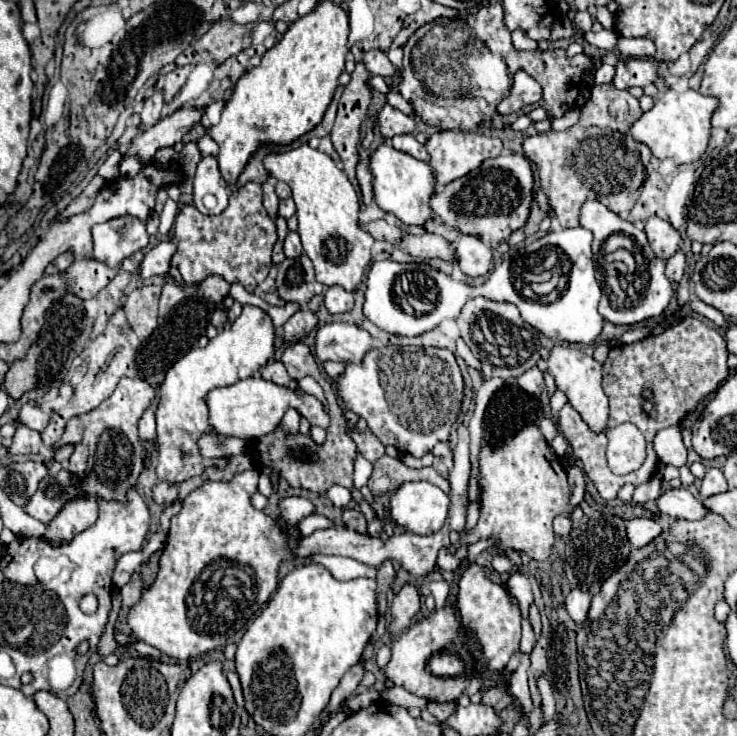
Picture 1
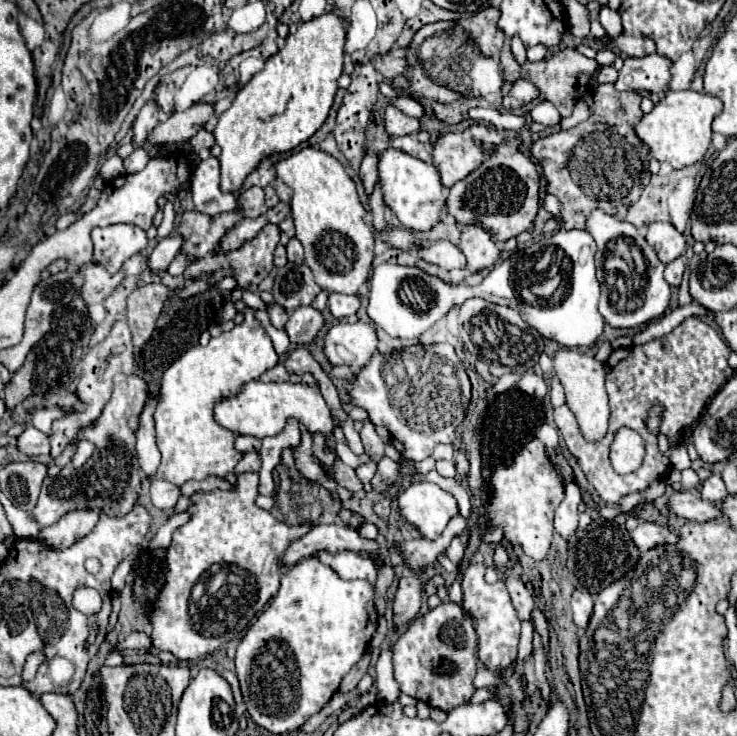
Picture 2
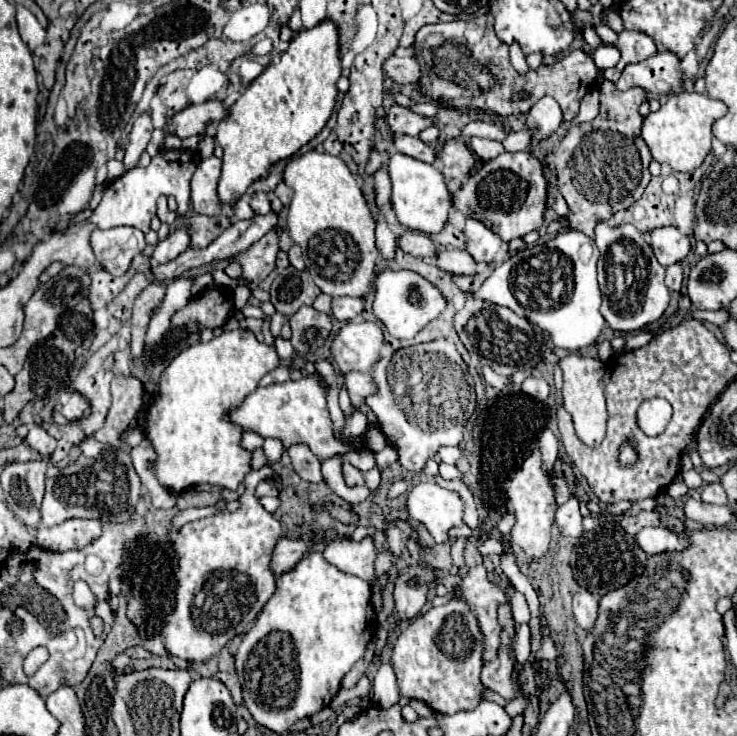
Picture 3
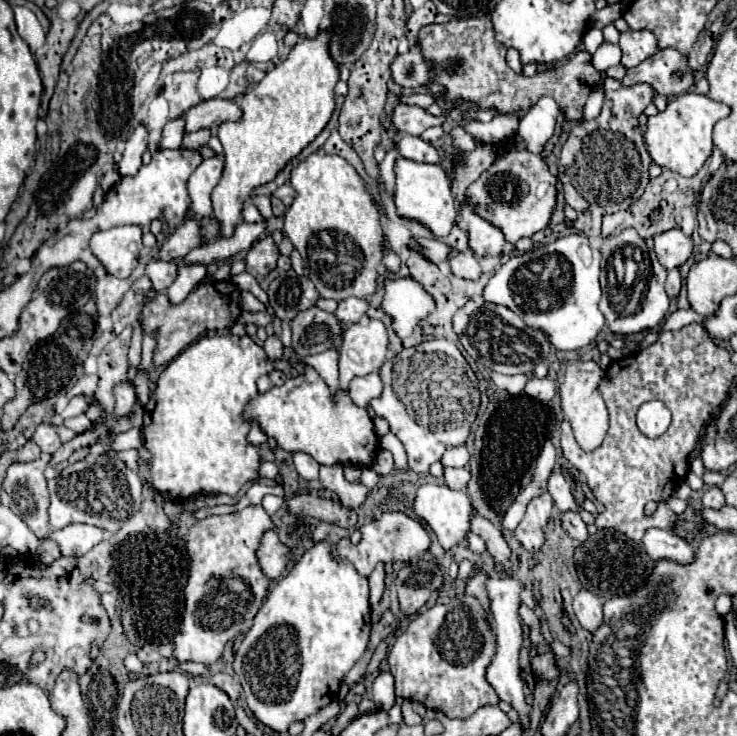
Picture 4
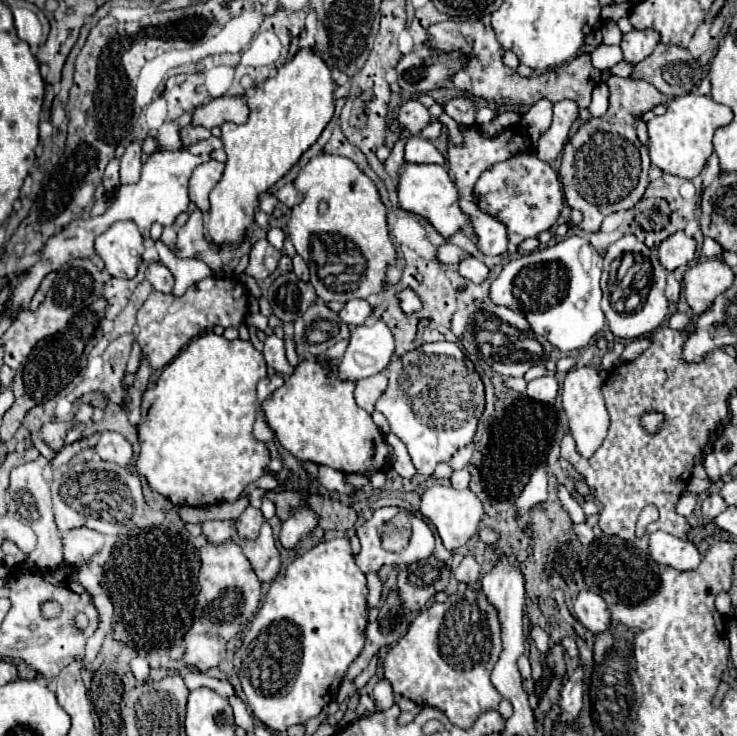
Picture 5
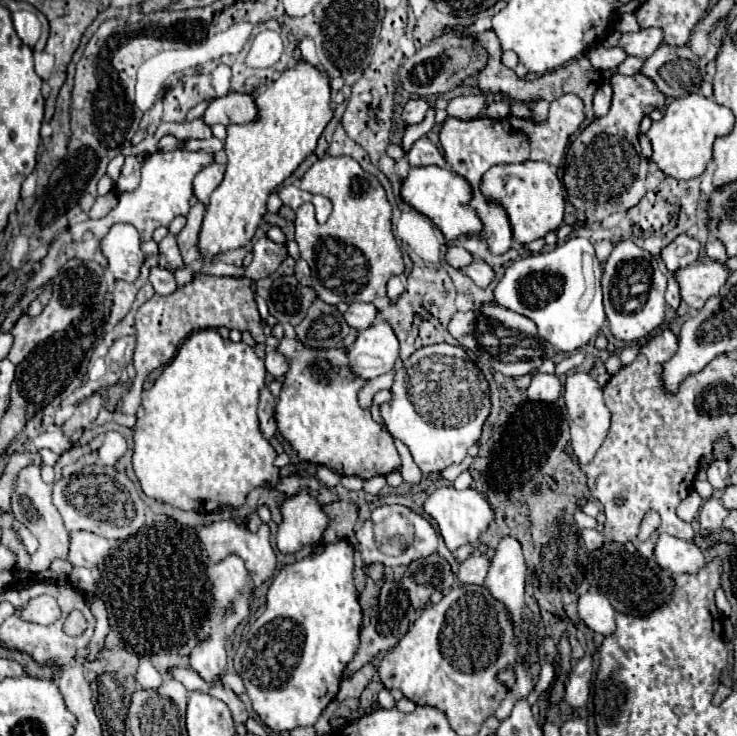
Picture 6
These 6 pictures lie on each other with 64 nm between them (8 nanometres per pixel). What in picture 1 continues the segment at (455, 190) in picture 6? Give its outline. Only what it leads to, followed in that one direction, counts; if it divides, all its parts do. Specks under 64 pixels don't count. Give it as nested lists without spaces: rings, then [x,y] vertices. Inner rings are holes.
[[[382,144],[372,152],[368,170],[372,174],[374,202],[378,204],[380,210],[394,214],[404,224],[424,224],[428,218],[432,218],[430,196],[434,194],[436,180],[432,168],[426,162],[412,158],[406,152],[398,152],[388,144]]]

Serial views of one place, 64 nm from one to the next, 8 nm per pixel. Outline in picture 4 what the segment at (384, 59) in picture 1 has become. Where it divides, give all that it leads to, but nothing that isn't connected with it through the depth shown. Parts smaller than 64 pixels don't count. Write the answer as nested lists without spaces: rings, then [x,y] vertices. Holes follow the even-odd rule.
[[[418,48],[396,56],[394,64],[390,64],[390,72],[392,72],[394,82],[404,88],[426,86],[432,78],[430,64],[424,60],[424,56]]]

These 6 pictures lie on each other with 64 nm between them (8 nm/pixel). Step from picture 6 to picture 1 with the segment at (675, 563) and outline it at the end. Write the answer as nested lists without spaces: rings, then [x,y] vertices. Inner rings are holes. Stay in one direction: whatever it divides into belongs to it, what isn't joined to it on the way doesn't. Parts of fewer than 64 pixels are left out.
[[[632,518],[626,520],[626,536],[632,548],[642,548],[646,546],[654,536],[658,536],[662,532],[660,524],[652,518]]]

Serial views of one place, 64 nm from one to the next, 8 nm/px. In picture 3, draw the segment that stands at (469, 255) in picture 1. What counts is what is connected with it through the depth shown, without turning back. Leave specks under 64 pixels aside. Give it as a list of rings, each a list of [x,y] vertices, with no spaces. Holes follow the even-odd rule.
[[[468,218],[464,236],[466,236],[466,250],[474,258],[476,264],[480,264],[480,262],[492,264],[496,260],[502,240],[492,230],[488,230],[482,222]]]

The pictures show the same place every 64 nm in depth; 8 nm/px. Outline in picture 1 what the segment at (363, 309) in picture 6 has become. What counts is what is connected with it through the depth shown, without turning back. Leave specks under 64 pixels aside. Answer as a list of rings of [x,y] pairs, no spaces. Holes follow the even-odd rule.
[[[330,286],[324,292],[324,306],[330,314],[350,312],[354,306],[354,294],[346,292],[342,286]]]

